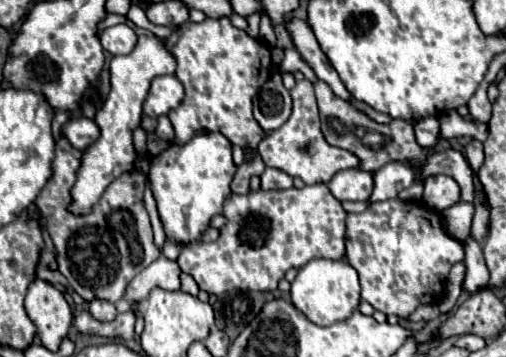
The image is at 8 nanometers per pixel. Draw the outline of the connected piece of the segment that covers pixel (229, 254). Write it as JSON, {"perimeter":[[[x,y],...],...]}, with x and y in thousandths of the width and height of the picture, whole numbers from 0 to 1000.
{"perimeter":[[[603,518],[599,529],[567,529],[567,535],[508,535],[488,546],[457,546],[445,563],[441,602],[449,608],[449,630],[437,636],[437,658],[421,681],[377,681],[370,686],[350,737],[358,759],[374,765],[393,810],[437,826],[453,810],[500,810],[500,815],[540,815],[547,793],[563,776],[563,765],[583,748],[599,748],[619,720],[642,725],[678,725],[682,720],[682,608],[674,569],[654,546],[646,518]]]}

